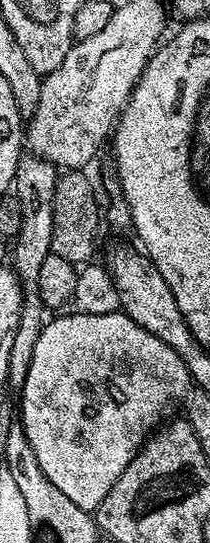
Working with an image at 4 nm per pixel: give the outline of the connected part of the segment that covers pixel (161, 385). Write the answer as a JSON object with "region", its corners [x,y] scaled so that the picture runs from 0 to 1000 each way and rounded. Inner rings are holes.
{"region":[[[371,571],[343,573],[343,582],[281,578],[267,589],[229,587],[195,608],[195,622],[176,622],[176,637],[157,637],[157,667],[138,667],[138,689],[119,696],[100,716],[110,727],[110,768],[100,779],[119,792],[119,803],[138,807],[138,821],[157,821],[157,836],[176,836],[176,858],[214,869],[214,880],[290,902],[290,910],[329,915],[329,924],[367,924],[386,939],[448,945],[471,928],[538,902],[538,888],[576,880],[595,858],[633,851],[633,843],[662,834],[667,825],[700,814],[700,805],[724,801],[790,775],[819,768],[833,755],[867,746],[876,731],[905,722],[919,702],[895,687],[895,678],[795,632],[767,630],[729,615],[710,615],[681,602],[662,600],[581,573],[538,578],[405,578]]]}

